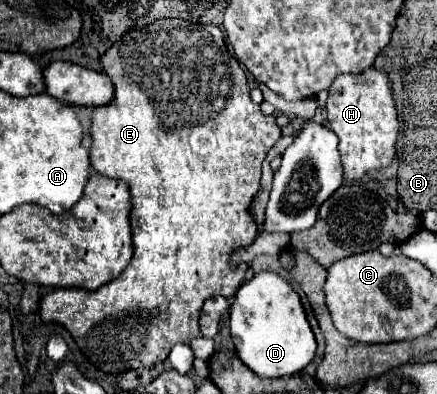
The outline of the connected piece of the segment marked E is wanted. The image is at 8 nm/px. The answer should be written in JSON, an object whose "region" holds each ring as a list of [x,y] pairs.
{"region":[[[158,19],[152,21],[150,25],[146,25],[146,29],[136,29],[126,33],[124,37],[120,37],[110,49],[106,49],[106,53],[100,57],[100,65],[104,69],[104,73],[110,77],[112,85],[114,85],[114,99],[104,105],[104,107],[96,107],[92,111],[92,149],[90,149],[90,161],[92,167],[106,175],[106,177],[114,177],[114,179],[122,179],[128,183],[130,193],[132,193],[132,243],[134,243],[134,257],[128,263],[128,267],[120,273],[120,277],[112,279],[110,283],[102,285],[98,291],[84,291],[84,289],[54,289],[50,291],[46,297],[42,297],[40,301],[40,313],[44,321],[56,321],[62,323],[70,335],[74,337],[74,341],[78,343],[78,347],[82,349],[82,353],[90,359],[90,363],[94,363],[98,369],[106,371],[106,373],[122,373],[128,369],[138,369],[138,367],[154,367],[158,363],[162,363],[170,349],[176,343],[186,343],[190,345],[192,339],[202,337],[200,333],[200,313],[202,313],[202,305],[206,299],[216,297],[216,295],[224,295],[226,299],[230,299],[236,289],[242,285],[244,281],[244,273],[250,267],[248,263],[232,263],[232,253],[238,251],[240,247],[250,245],[256,235],[258,235],[258,227],[252,221],[248,209],[252,203],[252,197],[256,195],[256,191],[260,189],[260,165],[266,159],[266,153],[270,151],[270,147],[282,137],[280,127],[276,125],[274,117],[268,117],[260,111],[260,105],[254,105],[250,101],[250,89],[248,89],[248,81],[246,81],[246,73],[240,67],[240,63],[228,53],[228,47],[224,43],[224,35],[216,25],[202,25],[202,23],[190,23],[186,19]]]}

